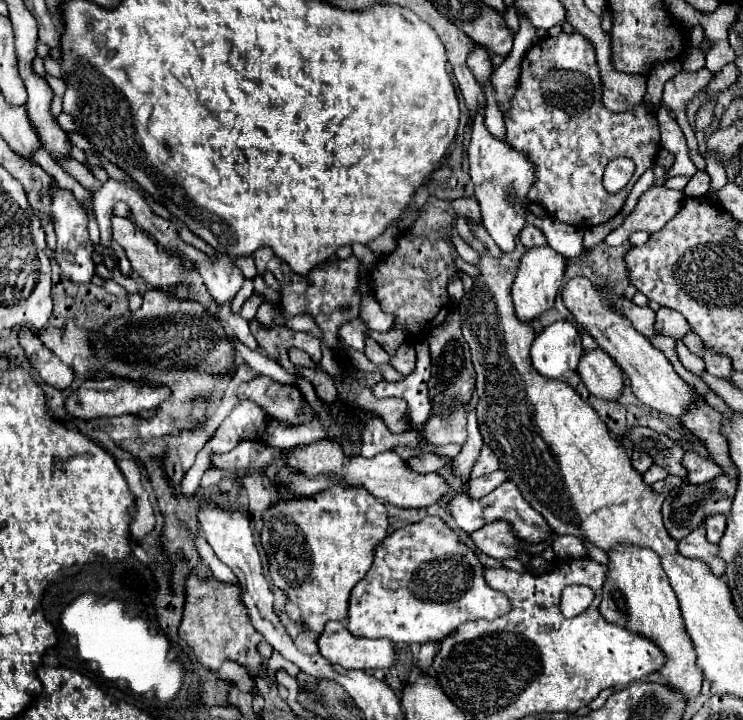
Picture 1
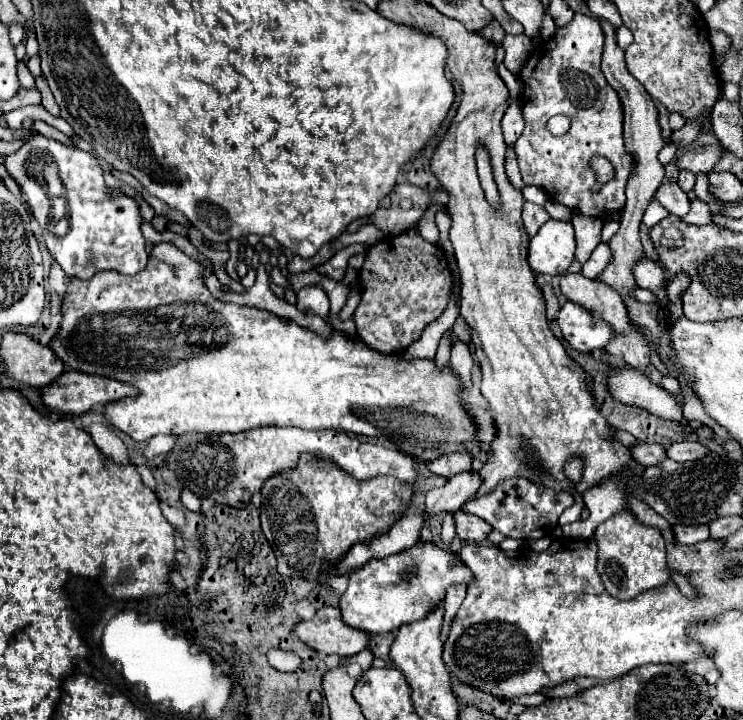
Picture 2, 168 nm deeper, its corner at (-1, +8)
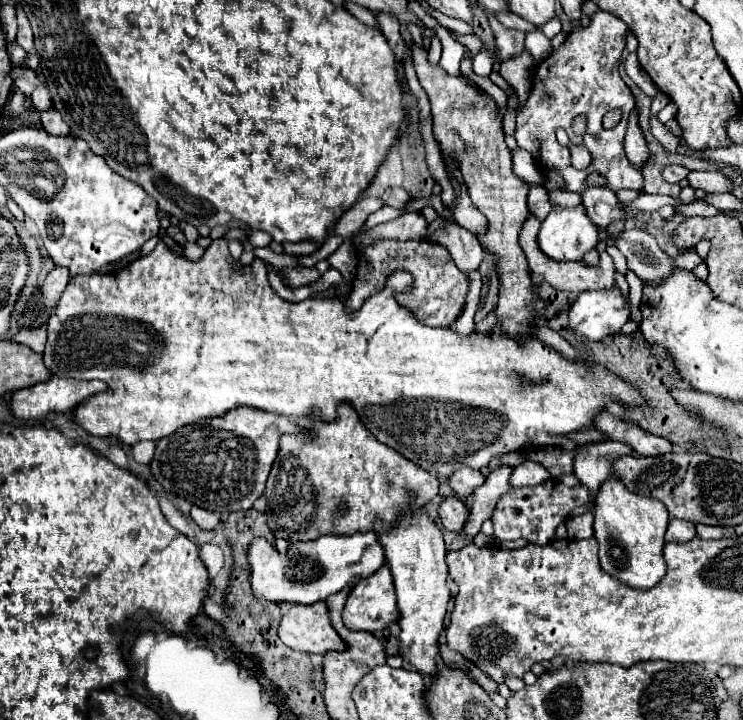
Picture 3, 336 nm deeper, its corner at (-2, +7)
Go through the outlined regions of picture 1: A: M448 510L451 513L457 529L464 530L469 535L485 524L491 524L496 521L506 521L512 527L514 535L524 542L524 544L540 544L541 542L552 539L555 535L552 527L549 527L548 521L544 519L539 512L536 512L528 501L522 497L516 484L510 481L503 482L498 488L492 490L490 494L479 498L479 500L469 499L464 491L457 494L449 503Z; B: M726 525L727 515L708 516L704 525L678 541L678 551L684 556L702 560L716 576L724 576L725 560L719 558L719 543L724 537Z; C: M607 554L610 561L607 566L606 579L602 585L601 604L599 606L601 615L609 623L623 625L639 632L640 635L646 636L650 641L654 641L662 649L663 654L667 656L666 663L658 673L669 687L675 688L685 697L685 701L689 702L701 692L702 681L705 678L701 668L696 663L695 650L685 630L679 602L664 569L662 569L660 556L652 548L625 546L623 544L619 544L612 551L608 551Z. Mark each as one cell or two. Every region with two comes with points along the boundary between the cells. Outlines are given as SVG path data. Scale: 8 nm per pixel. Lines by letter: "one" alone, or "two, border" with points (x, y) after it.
A: one
B: two, border (704, 524), (706, 537), (713, 543), (718, 544)
C: one

